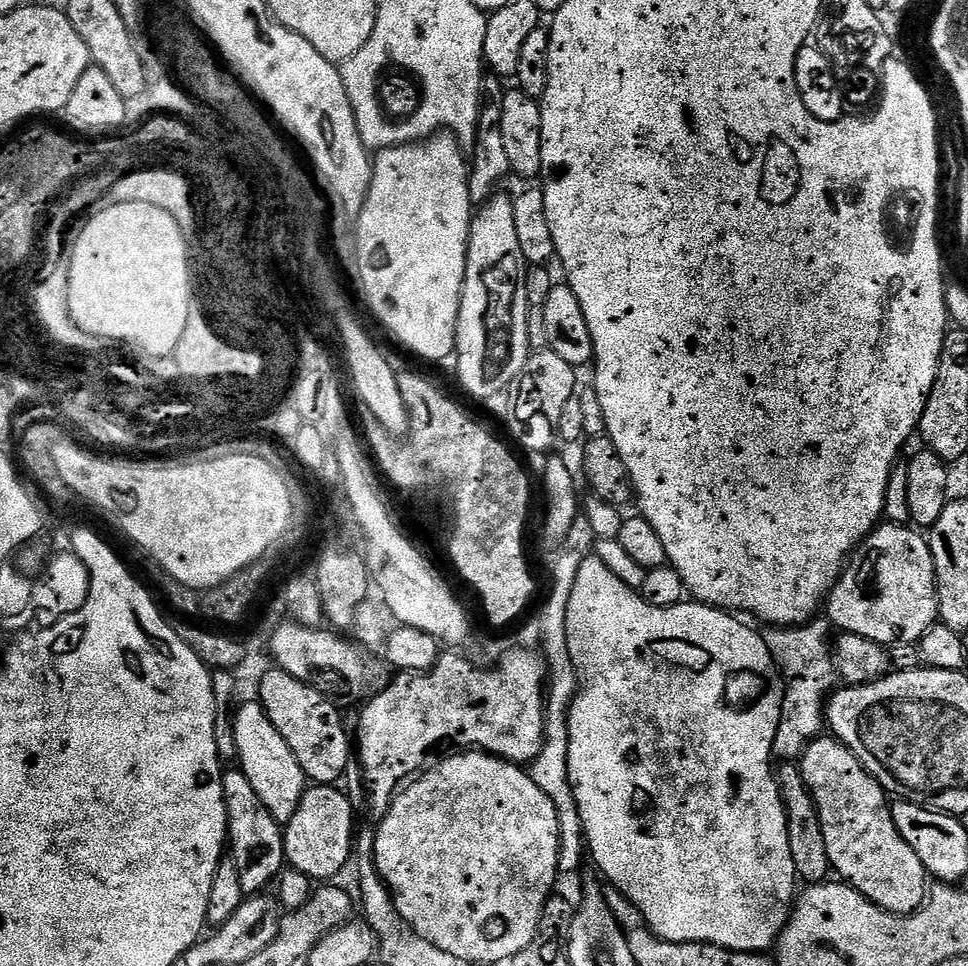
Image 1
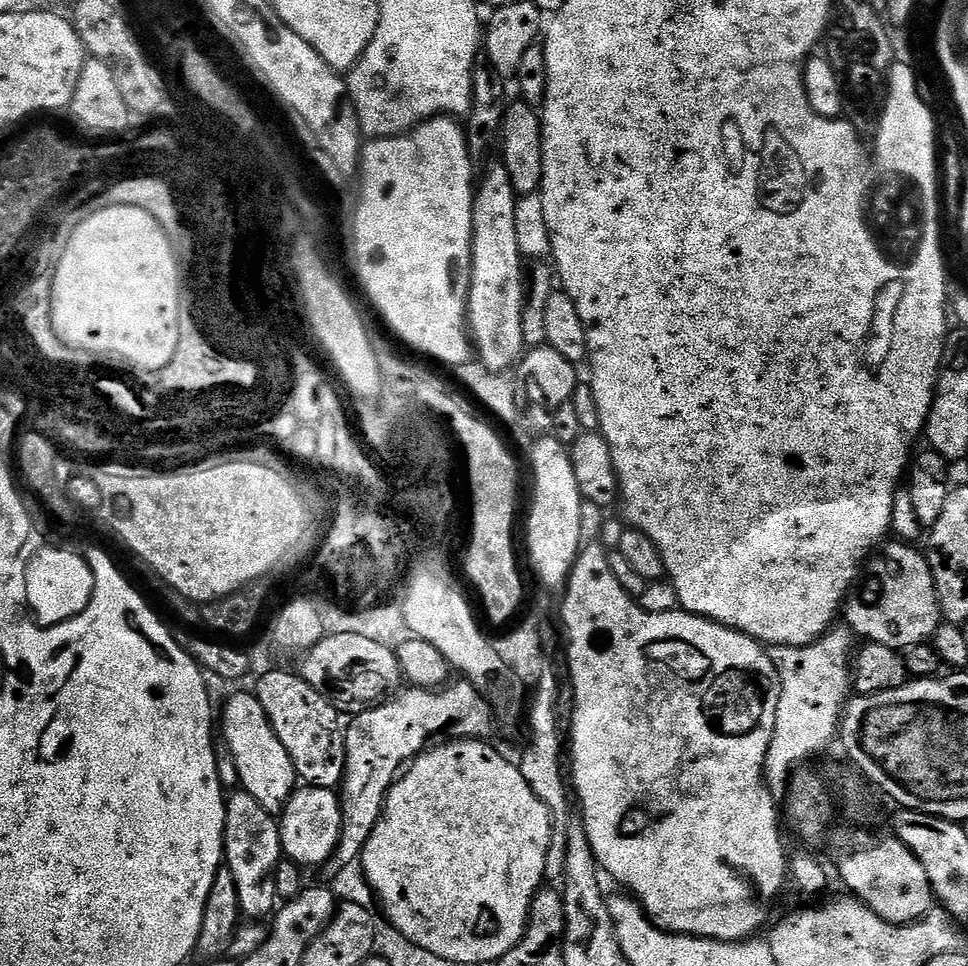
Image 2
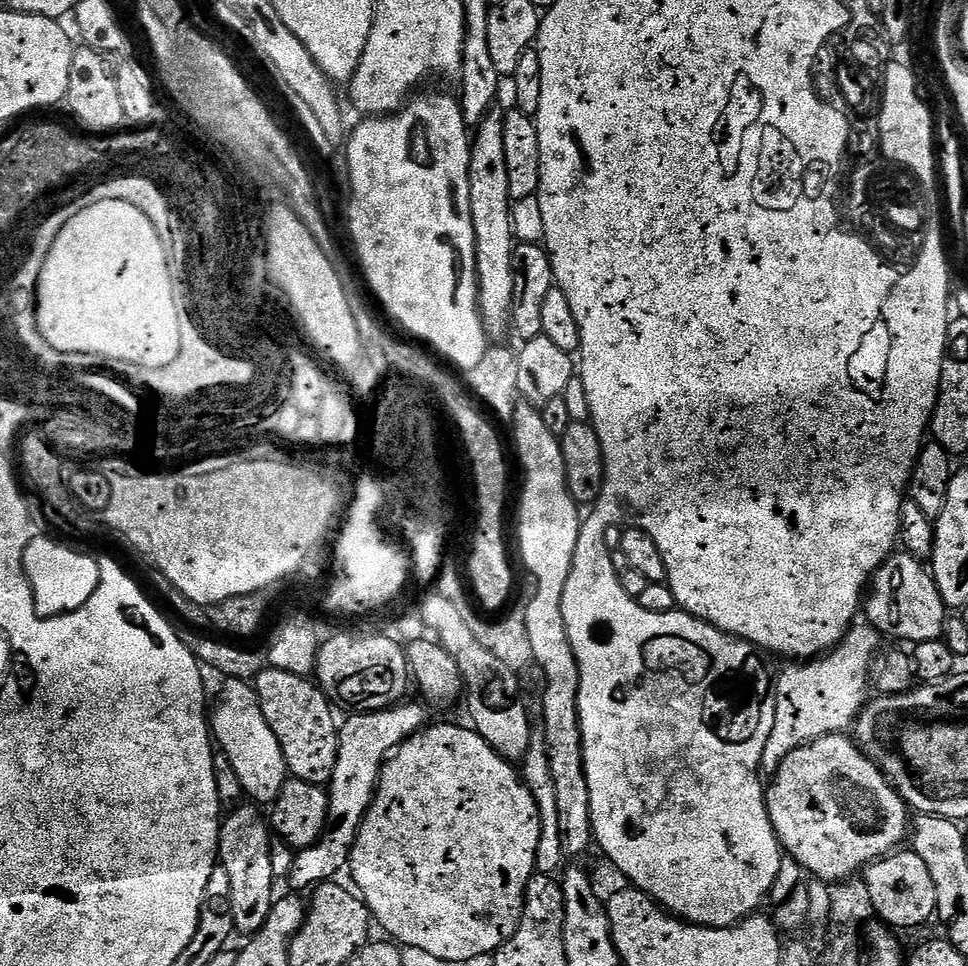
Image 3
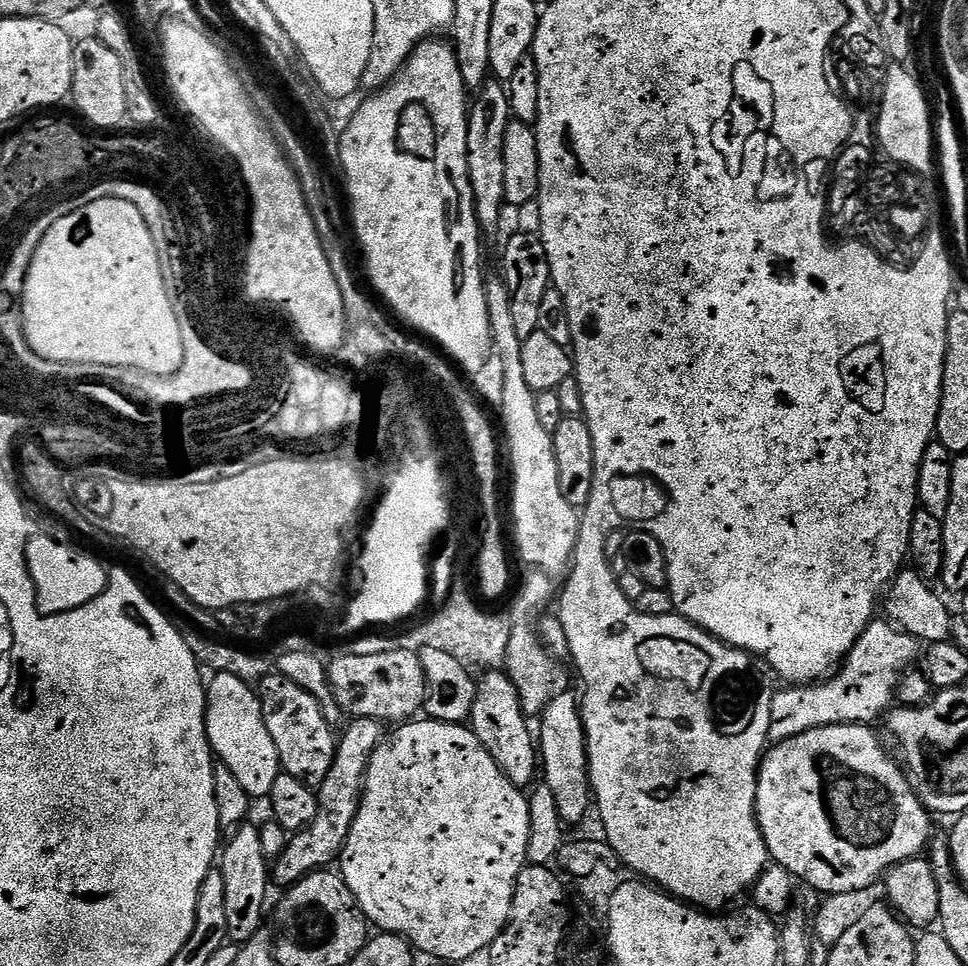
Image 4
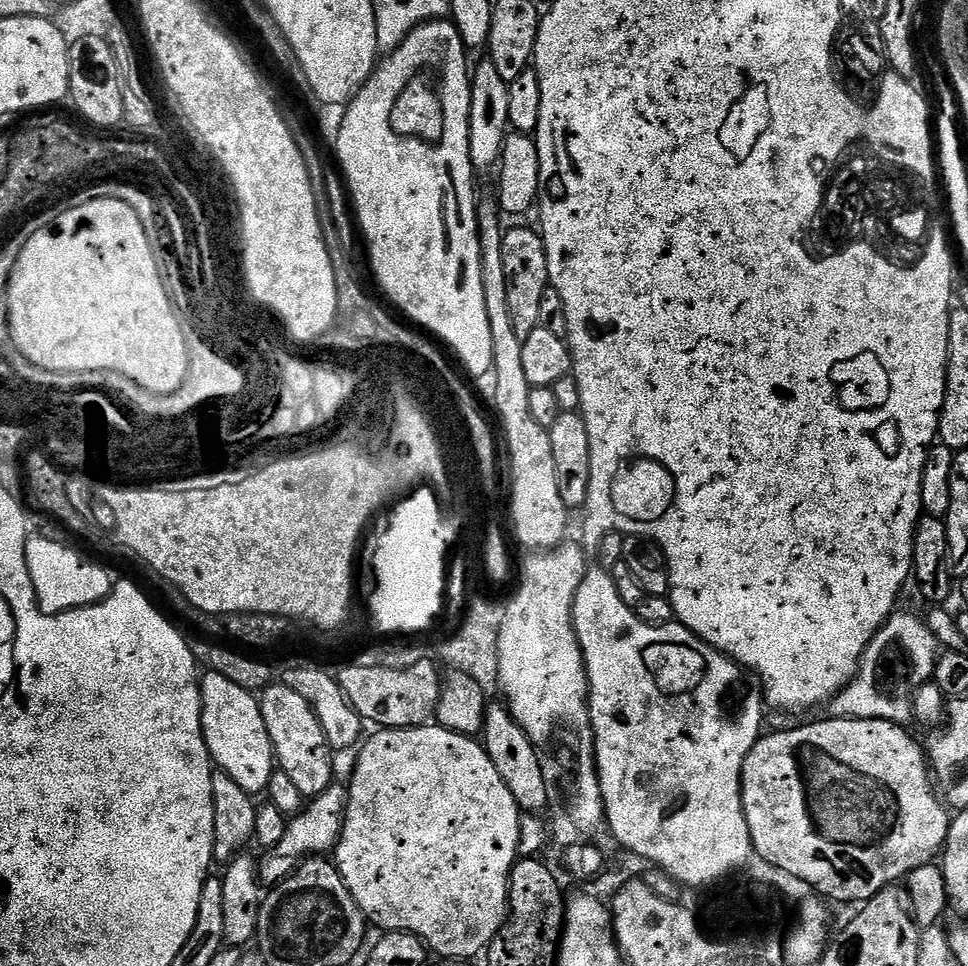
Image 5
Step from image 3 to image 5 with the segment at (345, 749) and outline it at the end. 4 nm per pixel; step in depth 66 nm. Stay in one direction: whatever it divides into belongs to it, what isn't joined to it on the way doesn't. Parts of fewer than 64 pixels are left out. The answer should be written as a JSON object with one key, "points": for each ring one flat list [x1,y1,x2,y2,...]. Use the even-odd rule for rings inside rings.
{"points":[[334,782,322,794,311,797,301,810,289,819,286,834,282,834,278,844,267,849,263,853,264,857,259,857,259,883,264,886,278,885,303,860,331,853,335,849,336,843,340,841,340,832,344,829,344,806,347,799,347,787,340,782]]}

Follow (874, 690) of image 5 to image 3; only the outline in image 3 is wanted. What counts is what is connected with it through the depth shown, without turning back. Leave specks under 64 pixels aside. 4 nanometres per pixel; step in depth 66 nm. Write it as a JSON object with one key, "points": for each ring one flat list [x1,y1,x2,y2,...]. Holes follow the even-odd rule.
{"points":[[857,622,831,652,807,662,792,662,777,675,774,725,763,750,761,773,772,777,786,756,823,736,844,734,855,725,870,699,870,681,881,651,882,633,867,622]]}

